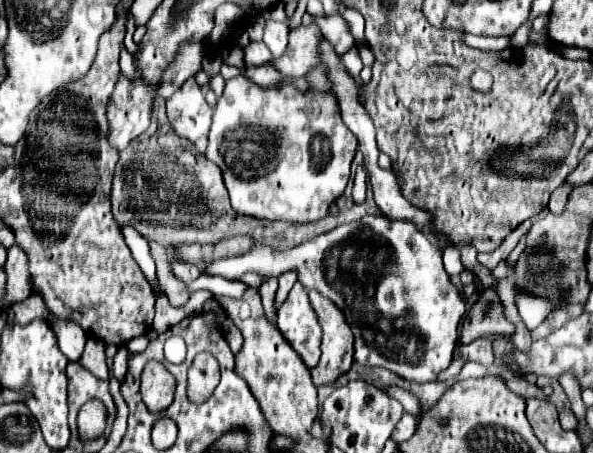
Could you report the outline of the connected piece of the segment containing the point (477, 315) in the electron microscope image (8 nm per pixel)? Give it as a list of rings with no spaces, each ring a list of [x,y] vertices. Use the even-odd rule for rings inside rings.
[[[485,289],[485,293],[479,295],[479,299],[473,303],[471,311],[465,317],[459,341],[471,343],[477,337],[495,333],[511,335],[515,333],[515,325],[505,319],[503,303],[497,297],[497,293],[493,293],[493,289]]]

